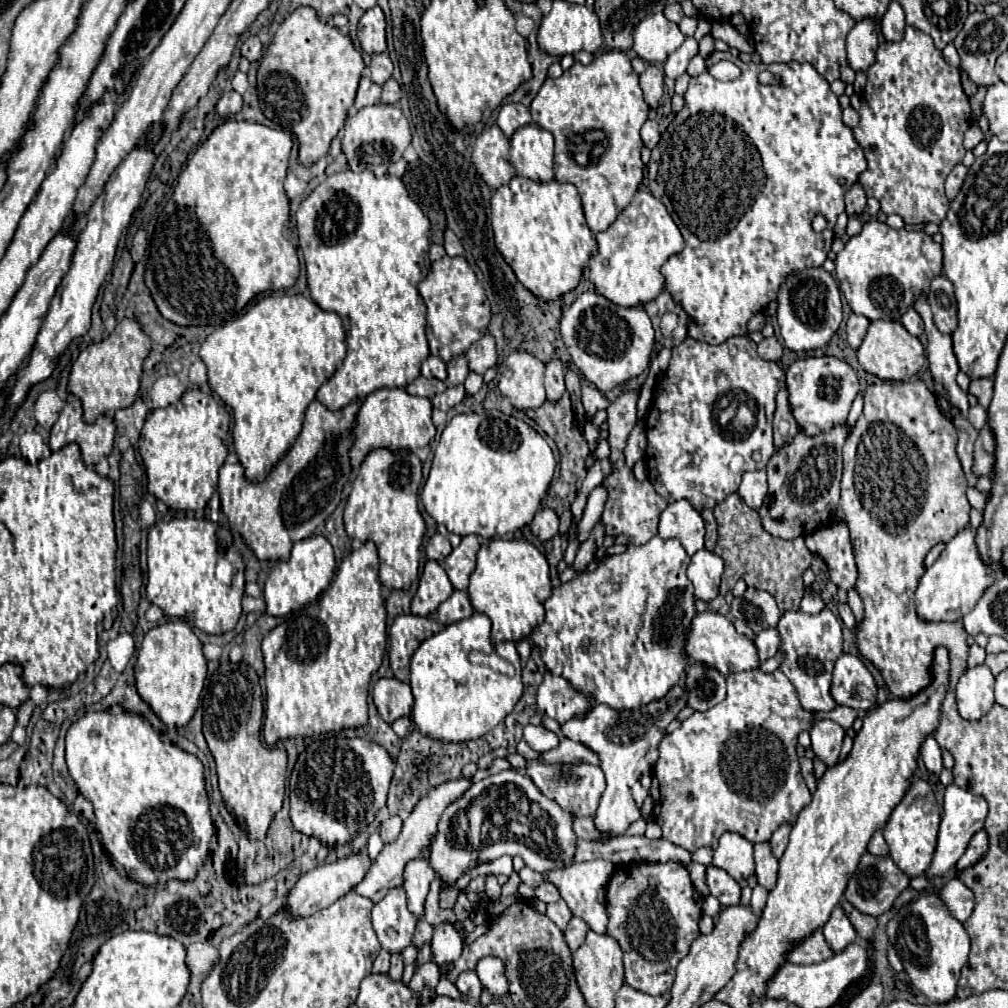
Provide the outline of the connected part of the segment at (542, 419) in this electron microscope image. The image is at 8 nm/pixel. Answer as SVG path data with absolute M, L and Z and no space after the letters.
M565 393L559 401L551 403L551 401L545 401L539 409L527 409L525 415L529 419L535 419L535 423L555 441L555 445L559 447L559 455L561 455L561 475L559 475L559 481L561 481L561 489L553 489L551 495L547 495L547 505L551 509L555 509L559 515L563 511L567 511L571 507L571 503L575 501L577 497L577 491L581 489L581 483L587 475L587 457L589 457L589 447L587 447L587 441L585 437L581 435L581 431L577 429L575 425L575 417L573 417L573 409L571 409L571 399L569 399L569 393Z

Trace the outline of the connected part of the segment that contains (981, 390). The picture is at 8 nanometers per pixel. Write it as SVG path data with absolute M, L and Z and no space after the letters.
M991 379L971 381L969 393L973 393L973 395L979 399L979 405L987 409L989 403L991 403L991 397L993 397L993 381L991 381Z

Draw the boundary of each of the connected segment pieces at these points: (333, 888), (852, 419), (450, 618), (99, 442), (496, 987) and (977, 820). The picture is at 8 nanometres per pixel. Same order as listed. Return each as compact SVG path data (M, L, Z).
M353 853L353 855L347 855L347 857L343 857L343 859L335 861L335 863L319 865L313 871L299 877L295 887L287 895L283 907L289 907L293 915L301 915L301 917L311 915L311 913L315 913L315 911L319 911L323 907L329 907L331 903L335 903L337 899L347 895L349 889L353 889L357 883L363 881L363 877L367 875L371 863L373 863L373 859L367 853Z
M859 393L853 401L852 407L849 411L849 415L846 421L849 433L851 432L851 429L853 429L855 423L857 422L857 419L861 416L861 413L863 411L863 405L863 395Z
M453 591L453 595L443 601L437 609L437 615L439 615L439 621L443 625L451 625L455 621L461 621L461 619L467 619L475 613L475 609L471 607L471 601L469 601L469 595L465 591Z
M69 395L57 423L51 429L49 447L51 451L59 451L69 443L77 443L81 447L83 461L93 467L101 457L111 453L113 437L115 423L109 415L99 415L95 423L85 423L81 401L75 395Z
M483 957L479 963L477 963L477 975L483 983L483 987L495 995L495 997L503 997L509 989L509 983L507 983L507 977L505 977L505 965L499 957Z
M955 783L945 789L943 819L941 819L941 829L939 829L939 837L937 837L937 851L935 851L933 863L931 863L929 871L927 871L927 877L941 875L959 861L959 857L967 849L967 843L971 841L971 835L975 835L975 831L983 829L987 811L989 811L989 805L981 795L973 795L971 791L965 791L965 789L957 787Z

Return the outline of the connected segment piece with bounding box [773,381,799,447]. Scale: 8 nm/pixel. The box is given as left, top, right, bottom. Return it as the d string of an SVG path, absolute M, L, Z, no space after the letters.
M785 381L779 383L777 411L775 411L775 417L773 417L773 433L775 433L775 445L777 447L789 443L799 433L799 425L795 423L795 417L791 415L791 405L789 405Z

